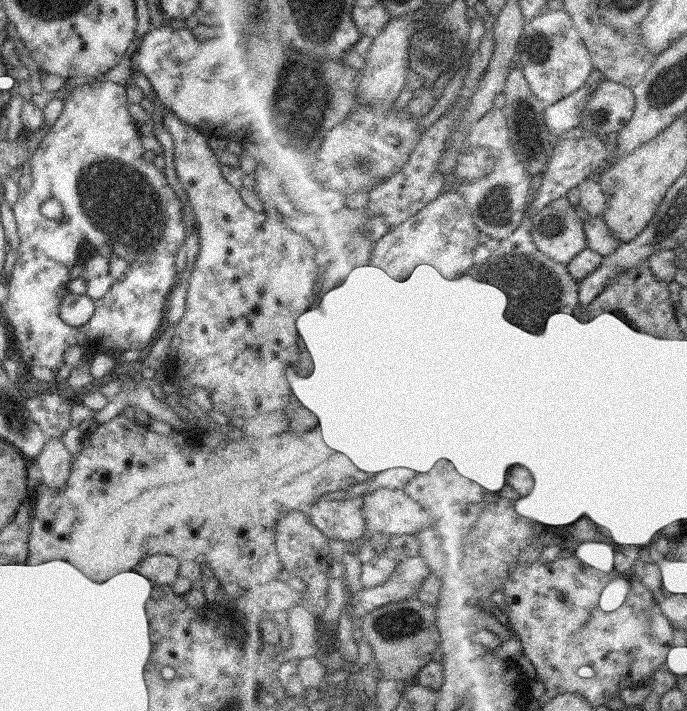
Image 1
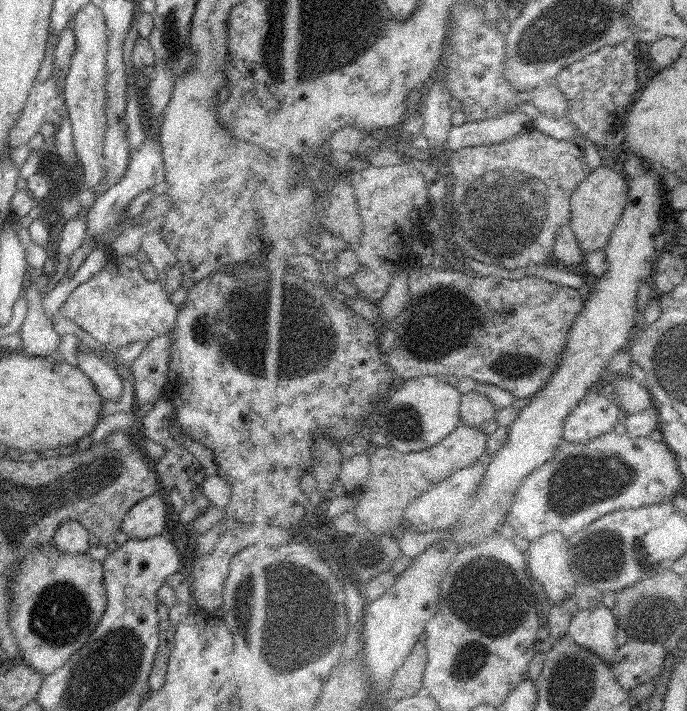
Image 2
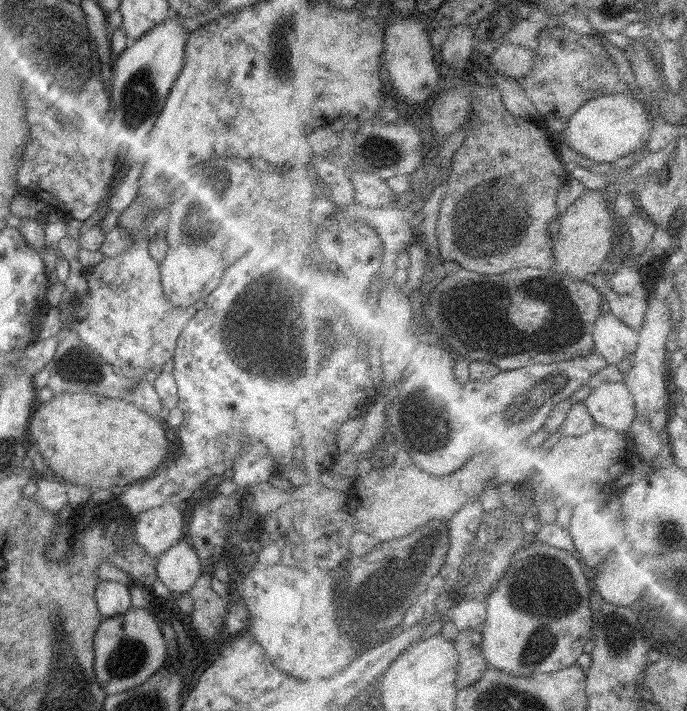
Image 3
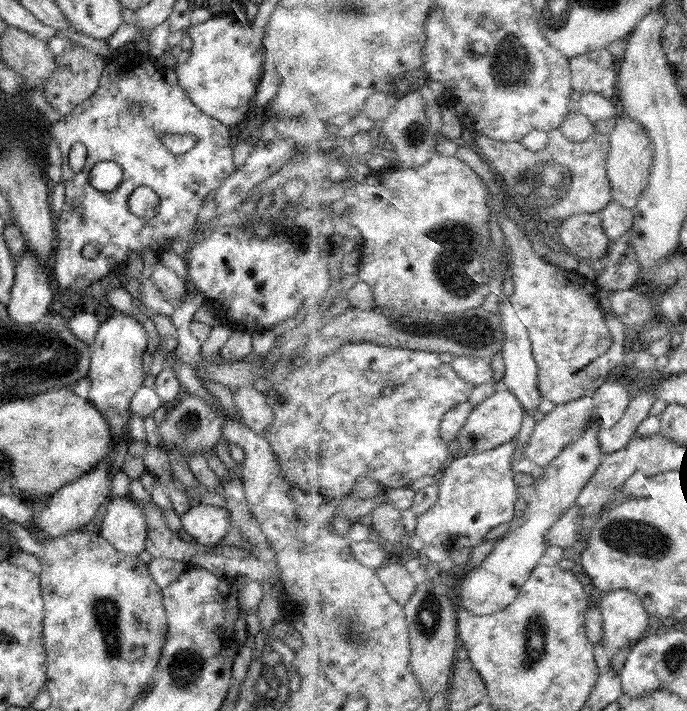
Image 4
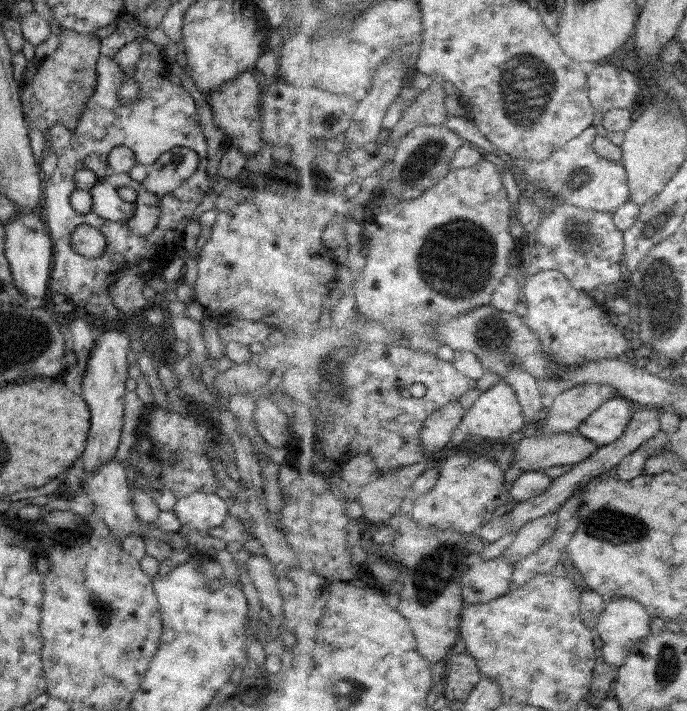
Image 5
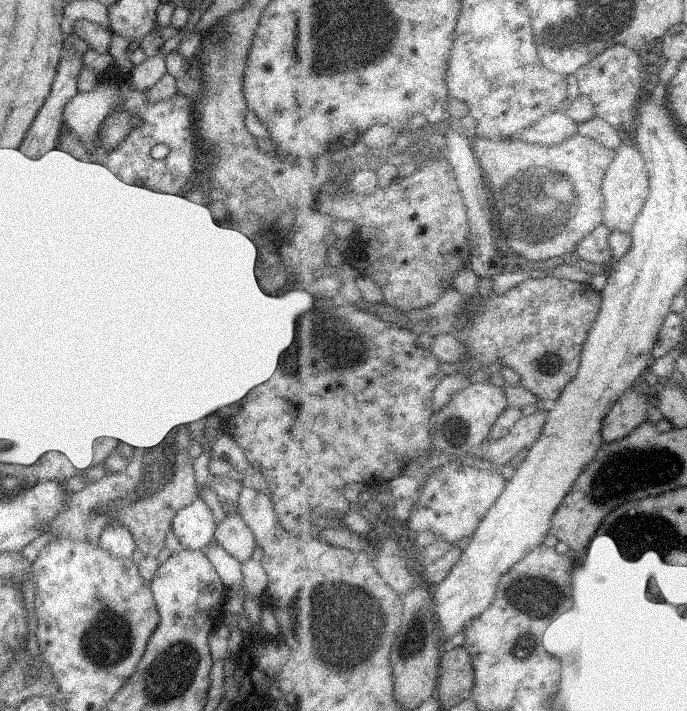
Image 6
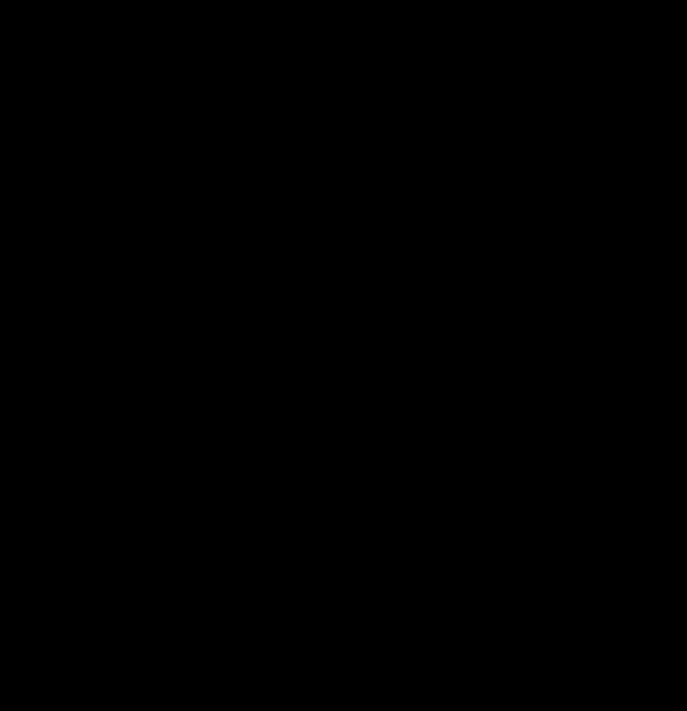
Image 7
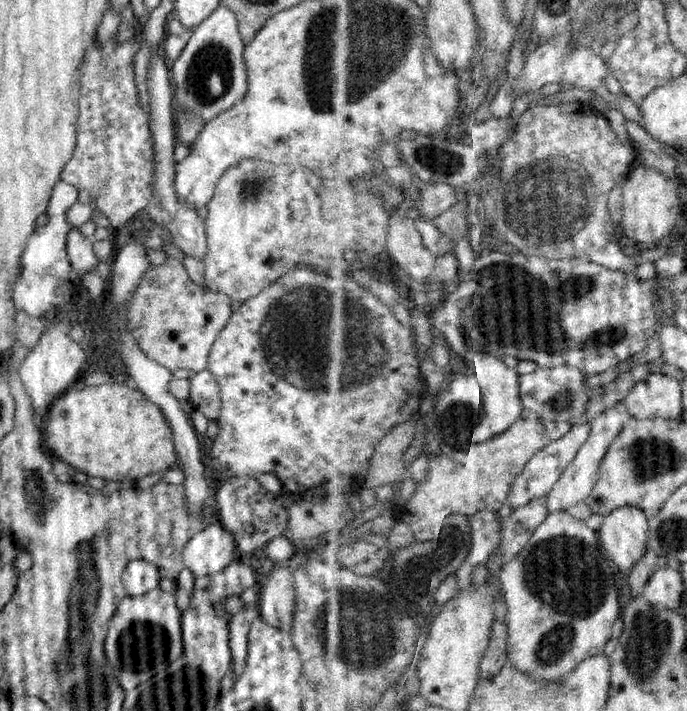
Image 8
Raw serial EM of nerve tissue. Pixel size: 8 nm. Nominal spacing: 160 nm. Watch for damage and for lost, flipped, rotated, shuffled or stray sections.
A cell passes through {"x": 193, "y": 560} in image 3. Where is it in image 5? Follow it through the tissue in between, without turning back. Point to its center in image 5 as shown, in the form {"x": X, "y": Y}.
{"x": 200, "y": 511}

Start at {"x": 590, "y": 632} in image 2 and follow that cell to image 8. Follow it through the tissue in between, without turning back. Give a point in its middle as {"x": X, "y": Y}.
{"x": 667, "y": 588}

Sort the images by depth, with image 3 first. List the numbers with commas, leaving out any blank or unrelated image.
3, 8, 2, 6, 4, 5, 1

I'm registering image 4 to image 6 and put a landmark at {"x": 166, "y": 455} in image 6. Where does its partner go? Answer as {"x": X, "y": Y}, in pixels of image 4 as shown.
{"x": 174, "y": 464}

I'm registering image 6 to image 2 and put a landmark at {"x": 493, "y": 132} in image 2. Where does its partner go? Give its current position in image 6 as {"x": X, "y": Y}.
{"x": 512, "y": 130}

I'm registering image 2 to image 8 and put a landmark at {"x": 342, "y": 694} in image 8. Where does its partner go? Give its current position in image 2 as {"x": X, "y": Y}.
{"x": 264, "y": 677}

